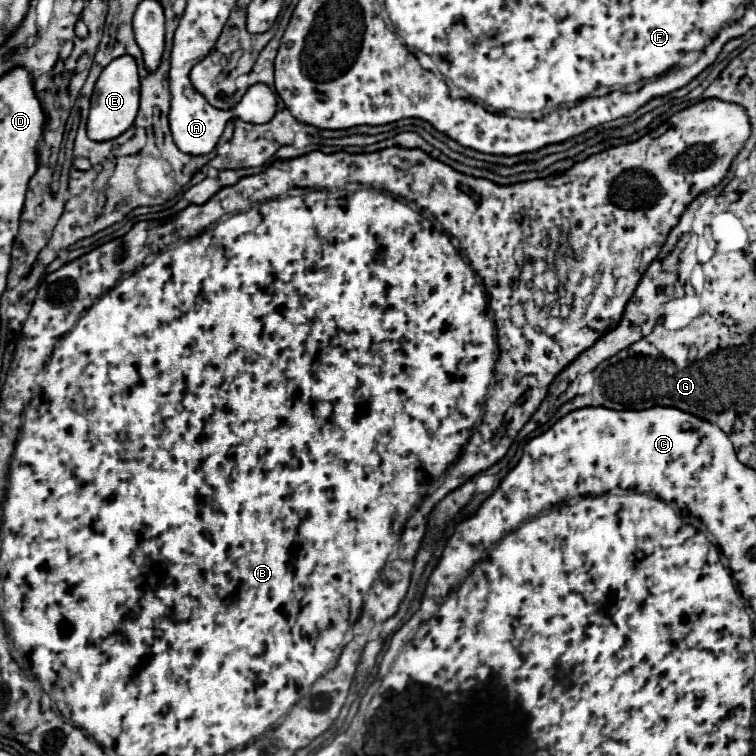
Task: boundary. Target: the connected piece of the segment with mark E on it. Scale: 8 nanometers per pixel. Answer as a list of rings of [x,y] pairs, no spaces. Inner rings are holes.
[[[121,56],[115,58],[109,66],[103,68],[93,96],[91,96],[91,110],[89,110],[89,120],[87,120],[87,136],[95,142],[105,142],[113,140],[119,134],[123,134],[135,120],[139,110],[139,74],[137,74],[137,64],[131,56]]]

